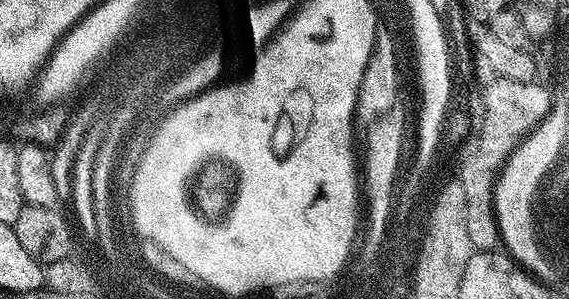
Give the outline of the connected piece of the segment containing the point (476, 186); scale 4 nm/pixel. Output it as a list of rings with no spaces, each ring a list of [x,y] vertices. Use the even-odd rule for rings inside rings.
[[[507,80],[505,83],[494,84],[494,88],[490,89],[484,124],[472,140],[474,149],[466,157],[464,155],[461,157],[461,167],[457,169],[457,187],[467,196],[466,228],[474,252],[493,252],[499,247],[500,233],[498,215],[494,212],[494,186],[498,183],[498,177],[502,175],[502,169],[513,152],[521,146],[522,141],[534,131],[534,127],[539,122],[547,119],[551,101],[552,93],[549,89],[529,84],[529,82]]]

